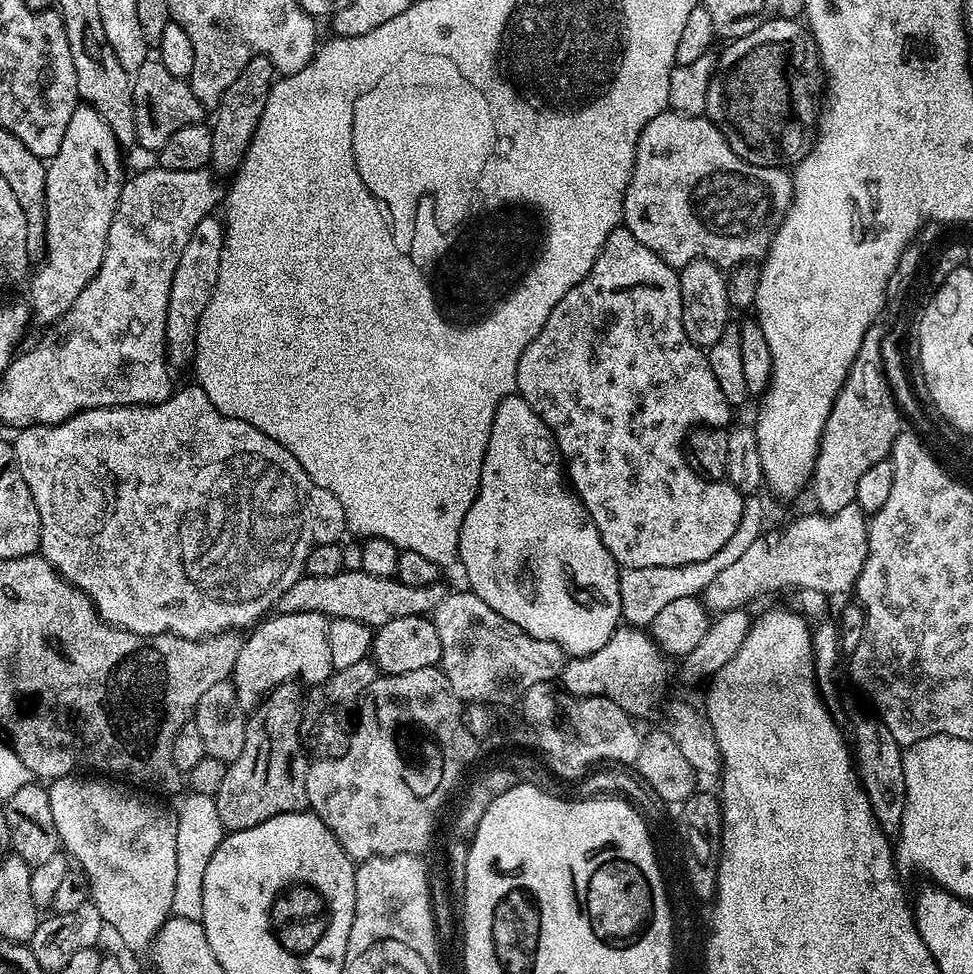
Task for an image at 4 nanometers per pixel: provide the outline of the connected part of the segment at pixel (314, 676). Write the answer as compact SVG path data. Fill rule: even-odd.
M280 612L261 619L247 633L230 677L238 702L245 710L257 708L280 684L300 681L308 686L324 683L334 669L328 641L329 621L319 612Z

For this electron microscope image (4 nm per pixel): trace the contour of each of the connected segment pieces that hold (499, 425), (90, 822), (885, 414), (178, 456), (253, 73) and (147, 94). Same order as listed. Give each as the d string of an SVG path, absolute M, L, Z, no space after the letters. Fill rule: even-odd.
M513 394L502 402L498 402L498 410L494 410L494 422L490 426L490 442L486 446L486 458L482 462L480 489L470 510L466 510L466 518L462 518L458 546L460 547L458 560L461 565L464 563L464 572L468 575L467 587L470 591L478 598L482 598L482 602L486 602L486 606L490 606L490 610L502 614L502 618L506 618L506 622L514 622L514 626L518 626L523 632L534 638L554 642L569 657L594 654L606 642L610 642L611 635L621 627L622 595L619 593L619 580L622 569L610 554L610 550L606 550L606 546L602 542L602 534L598 534L598 526L594 526L586 506L570 487L570 481L566 475L566 465L561 457L560 448L552 436L552 431L519 394Z
M76 774L63 776L47 785L50 810L58 825L63 851L75 863L77 860L80 863L77 865L88 875L92 887L91 903L98 906L98 914L102 914L105 925L120 935L121 942L130 951L151 949L160 927L172 915L174 882L178 879L178 834L173 813L168 813L158 801L139 796L135 792L137 789L127 783L112 778L79 780L78 777Z
M873 326L862 338L862 346L850 366L844 388L838 394L824 427L820 453L816 456L810 481L810 492L812 488L812 496L821 513L831 514L856 503L856 491L862 474L866 474L874 462L891 457L896 437L902 431L902 413L896 406L892 388L884 373L884 334L883 327Z
M177 387L167 400L157 404L137 404L126 408L91 408L85 412L78 413L77 416L71 416L68 420L63 420L61 424L35 424L29 428L21 428L15 433L16 465L22 474L22 478L26 478L26 486L30 486L30 494L34 494L34 502L38 506L38 518L40 519L39 555L48 560L50 566L54 566L56 571L69 584L82 589L90 597L92 605L100 614L101 620L105 620L107 624L112 625L114 628L121 628L139 636L170 634L171 636L181 636L191 640L203 640L206 636L216 636L220 632L241 630L240 628L244 628L243 630L251 629L257 621L269 615L270 609L268 607L271 604L272 607L279 605L282 594L286 594L286 590L290 590L290 586L294 586L294 582L298 582L298 578L305 575L304 563L310 554L310 550L314 550L314 546L337 543L341 539L339 536L345 535L346 532L342 502L338 502L338 498L330 490L318 486L318 482L314 478L310 478L310 474L306 470L302 470L298 458L294 458L294 454L290 454L290 450L286 450L286 446L282 446L274 437L267 436L262 430L250 426L250 422L242 422L238 418L222 414L216 409L214 402L210 402L210 398L206 398L206 394L200 387L191 387Z
M255 56L242 66L242 74L226 86L226 94L222 94L220 105L214 110L216 121L211 121L212 130L212 162L211 171L217 177L228 178L244 161L246 150L254 138L254 130L258 130L258 122L262 118L262 110L266 110L266 98L274 83L274 69L270 58Z
M149 58L145 64L138 66L132 76L132 105L136 119L136 144L152 153L168 141L174 130L201 123L206 116L202 102L194 98L191 83L187 79L170 74L170 70L166 70L166 66L162 66L156 58Z

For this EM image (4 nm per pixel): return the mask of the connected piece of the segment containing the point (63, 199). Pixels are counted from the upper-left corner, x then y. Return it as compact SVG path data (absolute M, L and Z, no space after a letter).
M77 104L58 154L46 164L46 218L44 219L44 250L40 265L31 273L27 303L30 316L40 324L63 321L74 306L74 298L96 277L106 250L106 234L114 222L120 185L126 179L120 161L122 149L110 126L89 104Z

